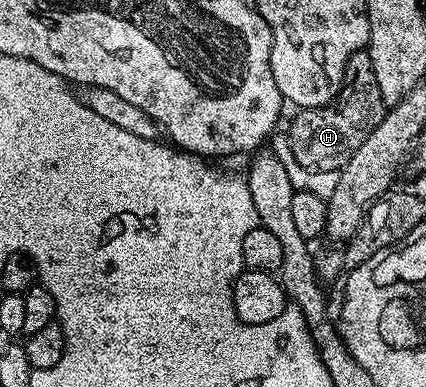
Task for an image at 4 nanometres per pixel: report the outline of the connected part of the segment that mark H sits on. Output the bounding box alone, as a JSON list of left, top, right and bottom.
[287,49,386,172]

